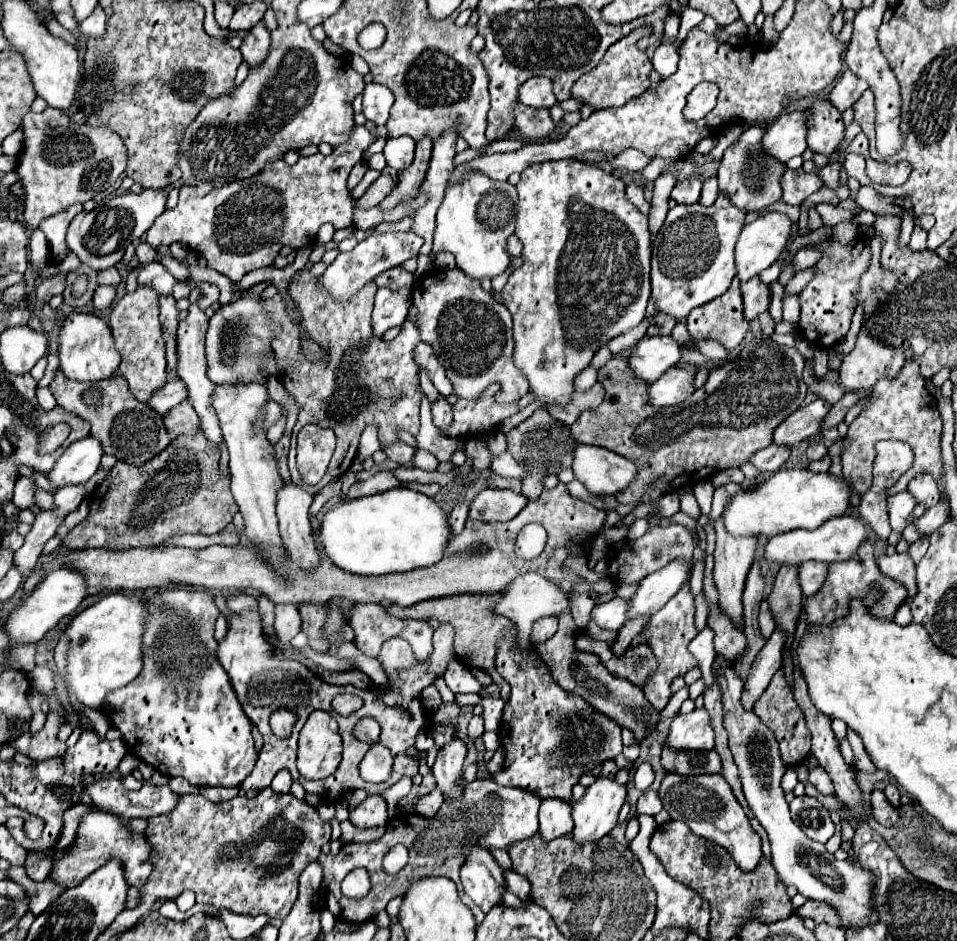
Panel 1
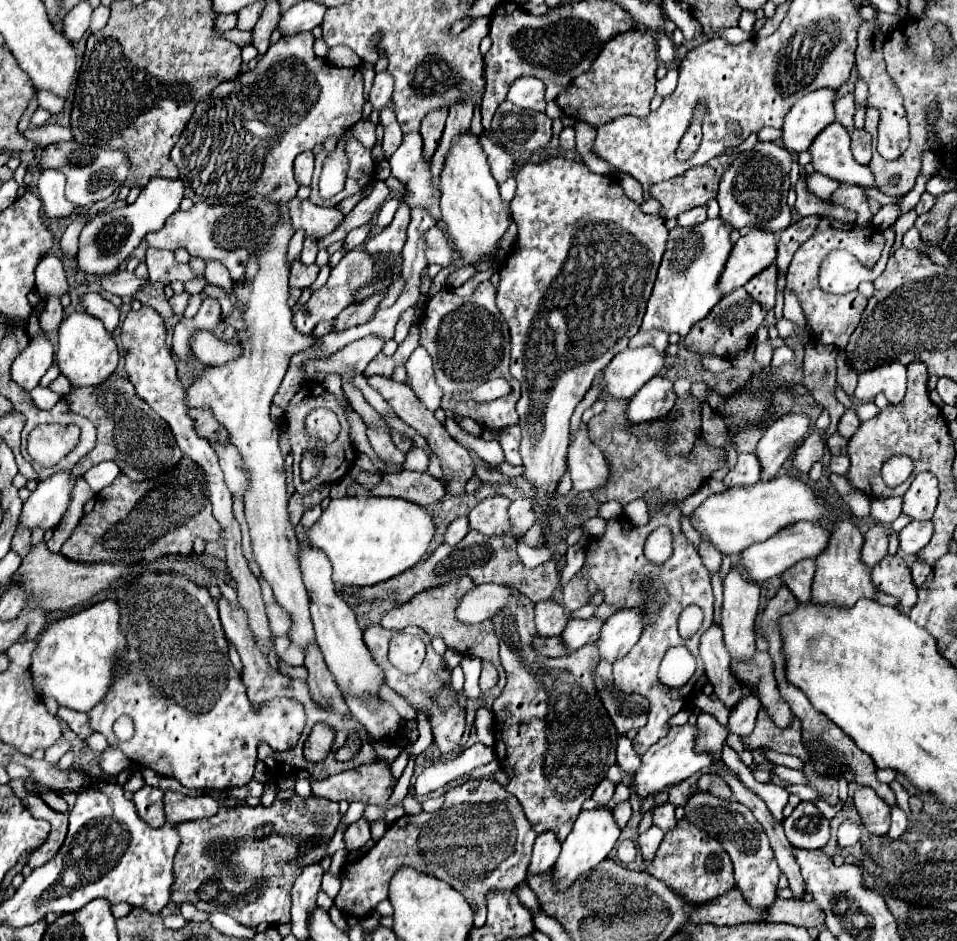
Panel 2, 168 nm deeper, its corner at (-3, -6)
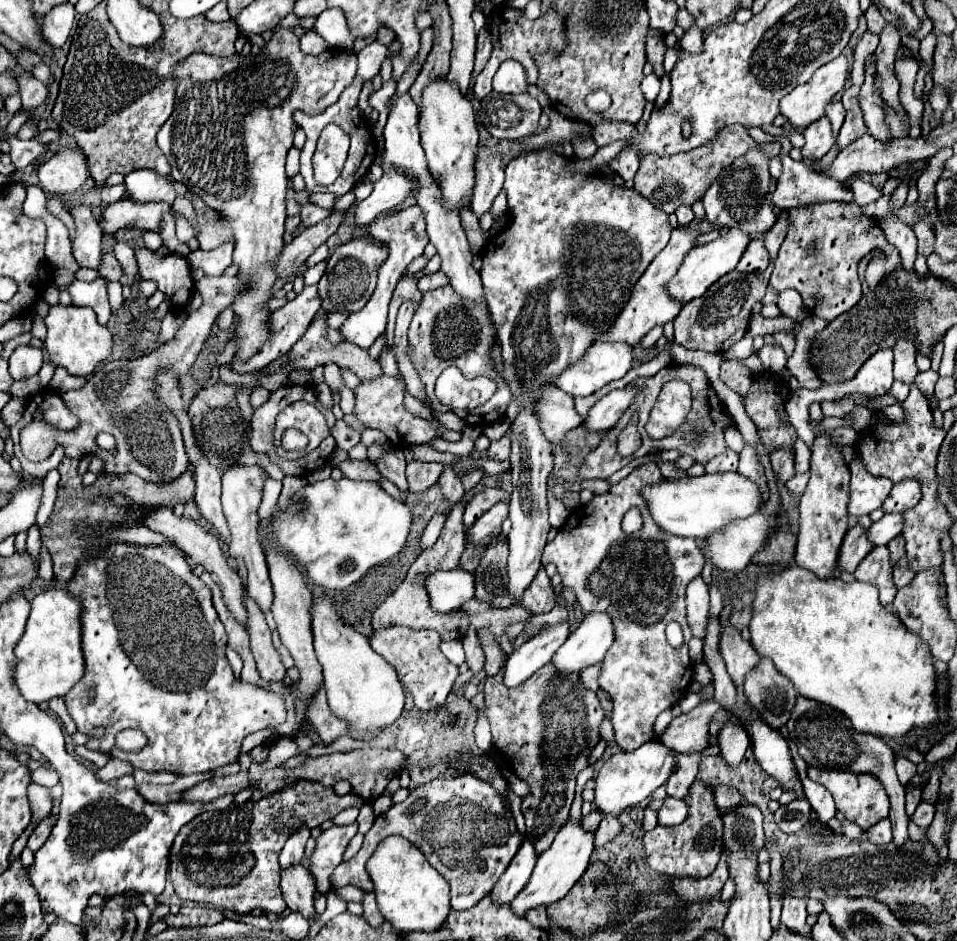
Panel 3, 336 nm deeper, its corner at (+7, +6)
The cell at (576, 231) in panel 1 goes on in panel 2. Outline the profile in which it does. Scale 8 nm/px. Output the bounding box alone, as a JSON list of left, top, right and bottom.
[496,156,668,514]

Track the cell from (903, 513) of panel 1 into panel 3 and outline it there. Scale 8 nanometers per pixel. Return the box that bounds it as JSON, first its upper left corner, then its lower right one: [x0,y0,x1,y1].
[848,456,892,516]

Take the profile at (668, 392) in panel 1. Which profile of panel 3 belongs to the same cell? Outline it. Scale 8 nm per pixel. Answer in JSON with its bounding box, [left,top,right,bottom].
[582,386,638,432]

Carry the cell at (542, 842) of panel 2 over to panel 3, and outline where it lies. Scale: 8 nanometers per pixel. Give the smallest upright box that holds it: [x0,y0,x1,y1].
[490,840,536,906]

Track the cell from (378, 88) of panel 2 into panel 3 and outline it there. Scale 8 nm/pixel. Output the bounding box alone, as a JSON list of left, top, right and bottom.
[356,40,388,80]

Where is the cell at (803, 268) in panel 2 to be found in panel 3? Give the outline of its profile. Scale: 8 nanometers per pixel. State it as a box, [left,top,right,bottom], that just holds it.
[770,202,900,322]

